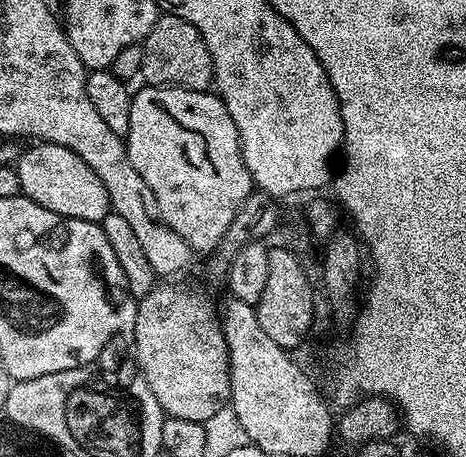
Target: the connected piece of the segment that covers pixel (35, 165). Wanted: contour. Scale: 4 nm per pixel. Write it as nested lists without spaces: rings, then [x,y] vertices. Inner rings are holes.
[[[35,143],[32,146],[17,161],[22,196],[33,203],[41,203],[41,207],[49,207],[49,211],[57,211],[57,215],[102,223],[112,212],[111,196],[105,191],[105,183],[97,179],[93,167],[89,167],[81,155],[69,151],[69,147],[46,143]]]

